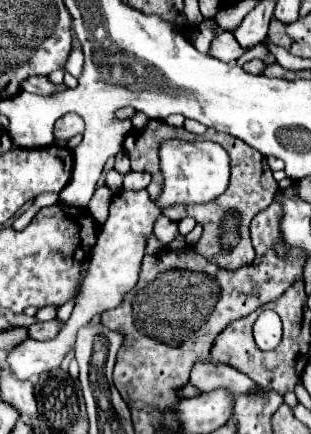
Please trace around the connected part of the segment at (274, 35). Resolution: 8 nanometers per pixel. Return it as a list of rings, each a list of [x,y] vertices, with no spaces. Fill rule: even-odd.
[[[272,16],[272,20],[270,20],[268,40],[270,40],[272,44],[276,44],[276,46],[286,48],[286,50],[288,50],[288,48],[290,48],[290,44],[292,44],[290,36],[286,36],[286,32],[284,32],[284,24],[282,24],[282,22],[278,22],[274,16]]]

